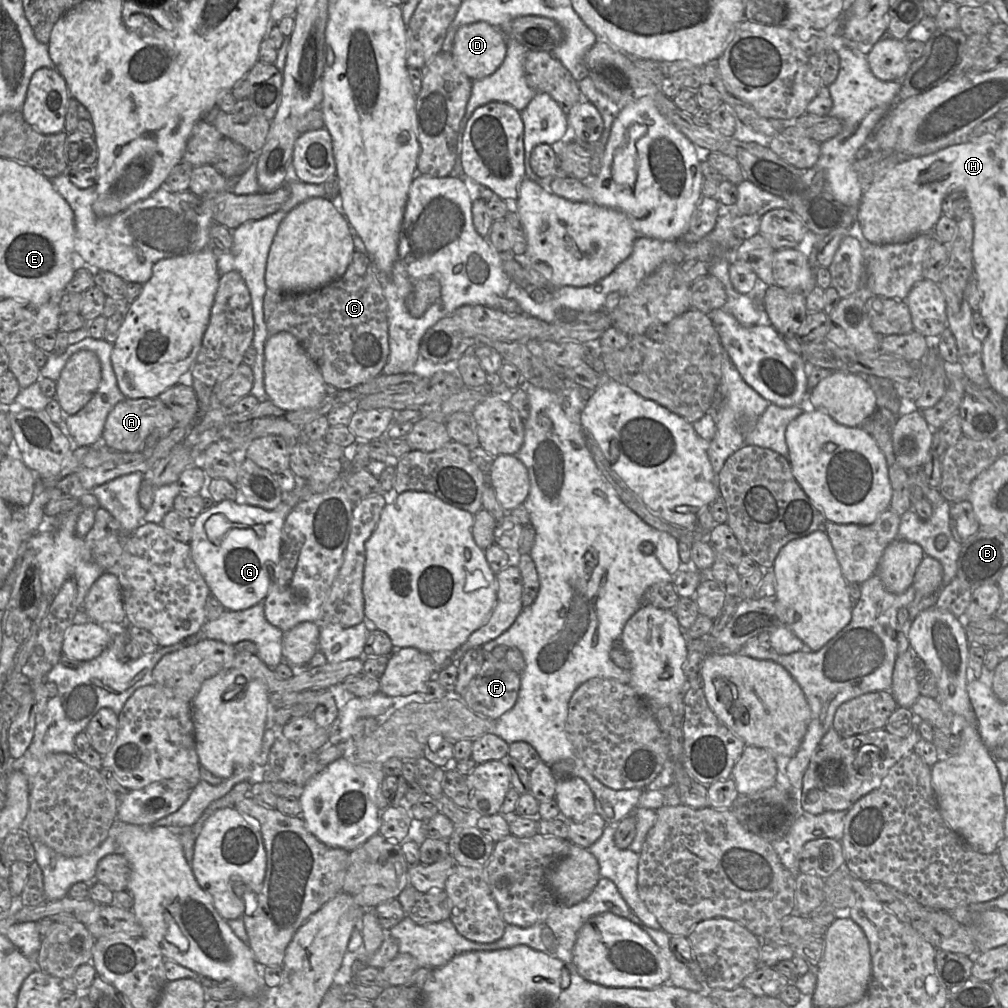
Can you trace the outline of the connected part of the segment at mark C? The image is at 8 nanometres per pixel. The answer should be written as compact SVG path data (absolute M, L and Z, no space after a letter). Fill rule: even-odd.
M355 250L345 273L327 285L306 293L285 293L267 289L264 320L270 335L289 332L318 366L326 384L345 390L379 376L388 361L389 336L387 302L378 270L367 253Z

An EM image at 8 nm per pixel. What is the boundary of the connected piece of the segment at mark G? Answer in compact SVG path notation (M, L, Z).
M297 479L297 486L283 495L283 501L274 510L264 510L247 503L225 500L215 503L209 510L202 511L192 523L189 542L191 557L207 583L211 595L229 611L248 609L266 597L276 566L280 560L282 527L288 514L301 501L314 494L305 480Z

